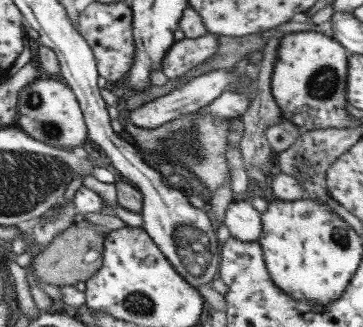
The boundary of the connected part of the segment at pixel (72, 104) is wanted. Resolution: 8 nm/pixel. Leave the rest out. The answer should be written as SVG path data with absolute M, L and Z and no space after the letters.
M40 79L28 84L18 94L18 124L33 139L53 147L82 148L86 142L87 124L74 91L60 79Z

